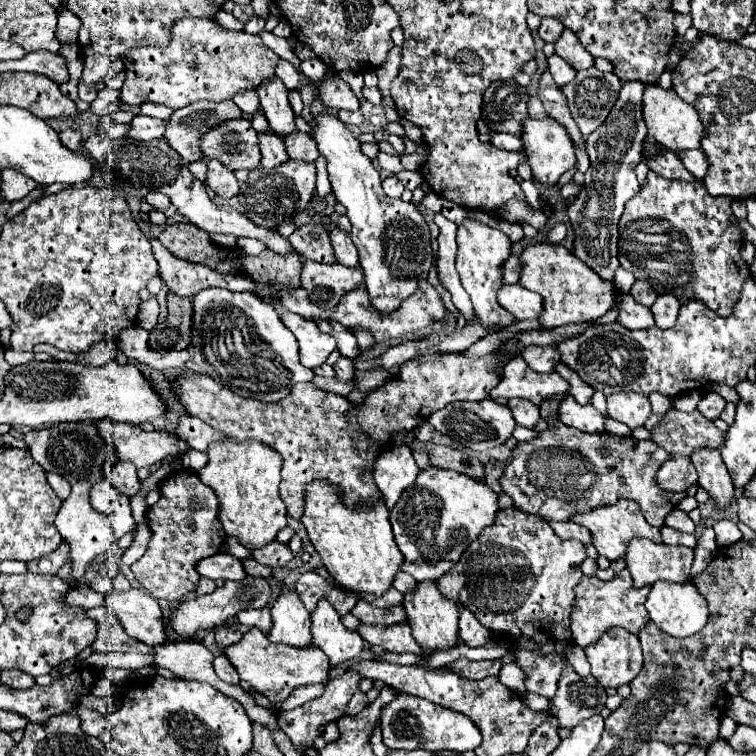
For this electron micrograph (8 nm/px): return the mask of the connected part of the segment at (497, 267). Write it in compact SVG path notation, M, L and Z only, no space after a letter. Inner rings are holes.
M464 219L458 225L458 251L456 251L456 269L460 273L460 281L462 287L466 289L466 293L470 295L472 303L474 303L474 311L480 317L484 327L492 327L496 323L502 325L512 325L514 317L498 305L496 301L496 293L502 287L502 263L508 259L510 255L510 247L512 241L498 229L492 229L488 225L482 225L480 221L474 219Z

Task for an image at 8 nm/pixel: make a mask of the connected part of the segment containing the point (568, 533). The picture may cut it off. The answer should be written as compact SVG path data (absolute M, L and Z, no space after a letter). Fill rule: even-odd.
M548 521L548 523L552 523L552 529L556 531L556 535L558 537L564 537L564 539L578 539L578 541L582 541L582 543L590 543L592 539L590 539L590 531L586 529L586 527L582 527L582 525L576 525L576 523L572 523L572 521Z

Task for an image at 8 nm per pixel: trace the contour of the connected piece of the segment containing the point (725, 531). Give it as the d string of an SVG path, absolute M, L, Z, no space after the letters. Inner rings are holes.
M720 519L714 523L714 531L716 531L716 541L718 545L732 545L736 541L742 539L742 531L738 529L738 525L730 519Z

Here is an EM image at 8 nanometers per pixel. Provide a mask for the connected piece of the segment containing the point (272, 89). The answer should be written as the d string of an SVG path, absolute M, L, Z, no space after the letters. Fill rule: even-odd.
M270 77L268 81L262 81L260 87L256 87L256 93L260 97L260 107L264 111L264 117L270 123L270 129L286 137L288 133L296 131L294 127L294 113L288 103L288 89L284 87L280 77Z

